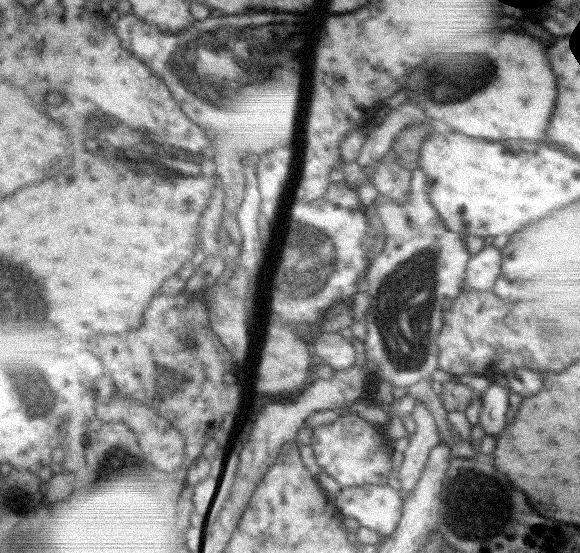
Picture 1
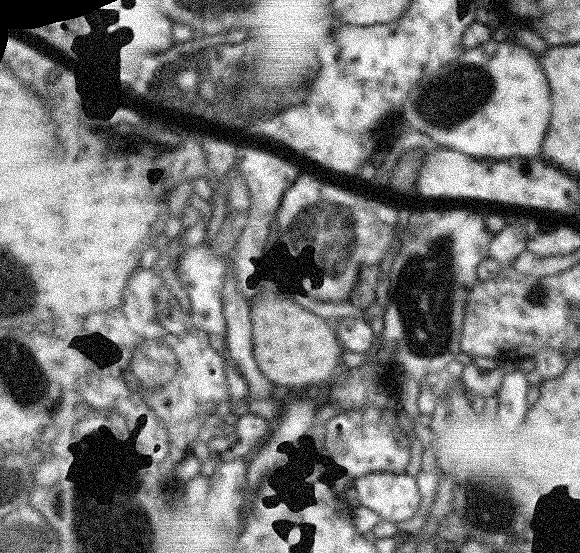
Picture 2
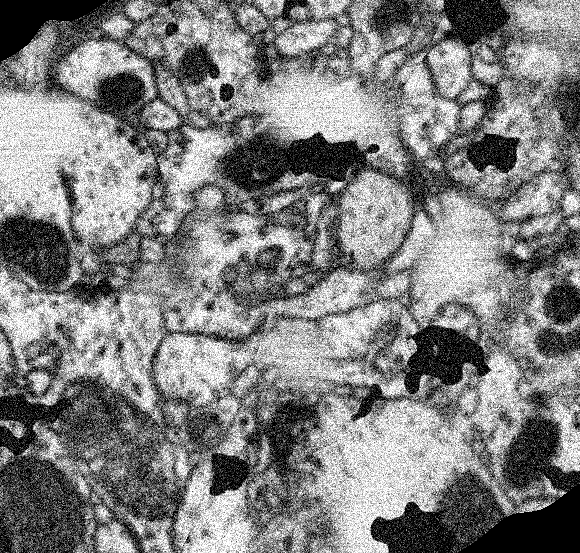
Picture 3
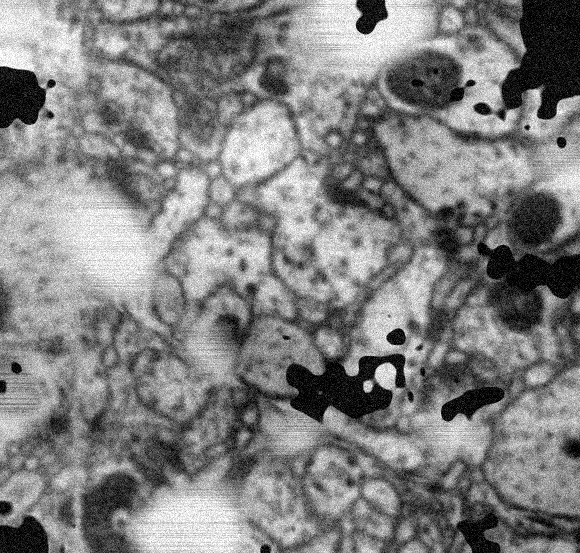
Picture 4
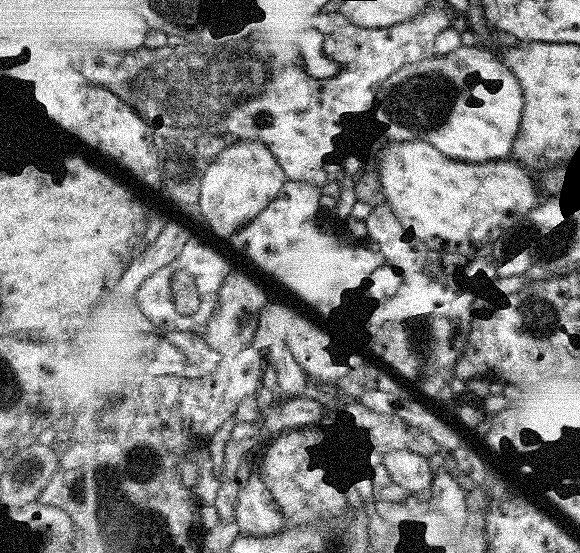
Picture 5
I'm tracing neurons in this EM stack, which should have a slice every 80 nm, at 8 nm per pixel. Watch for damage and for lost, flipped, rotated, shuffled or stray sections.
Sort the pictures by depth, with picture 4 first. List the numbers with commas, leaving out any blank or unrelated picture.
4, 5, 3, 2, 1

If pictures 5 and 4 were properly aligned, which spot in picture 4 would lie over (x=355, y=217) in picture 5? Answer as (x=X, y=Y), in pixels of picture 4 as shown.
(x=369, y=188)

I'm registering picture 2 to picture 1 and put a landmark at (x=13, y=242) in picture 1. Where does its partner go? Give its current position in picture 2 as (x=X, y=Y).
(x=4, y=227)

